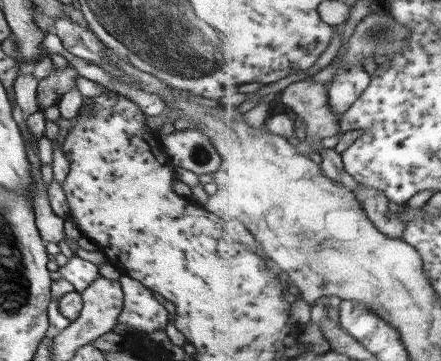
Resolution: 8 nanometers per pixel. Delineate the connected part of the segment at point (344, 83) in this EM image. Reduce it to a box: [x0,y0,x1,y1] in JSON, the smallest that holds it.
[328,66,371,118]

